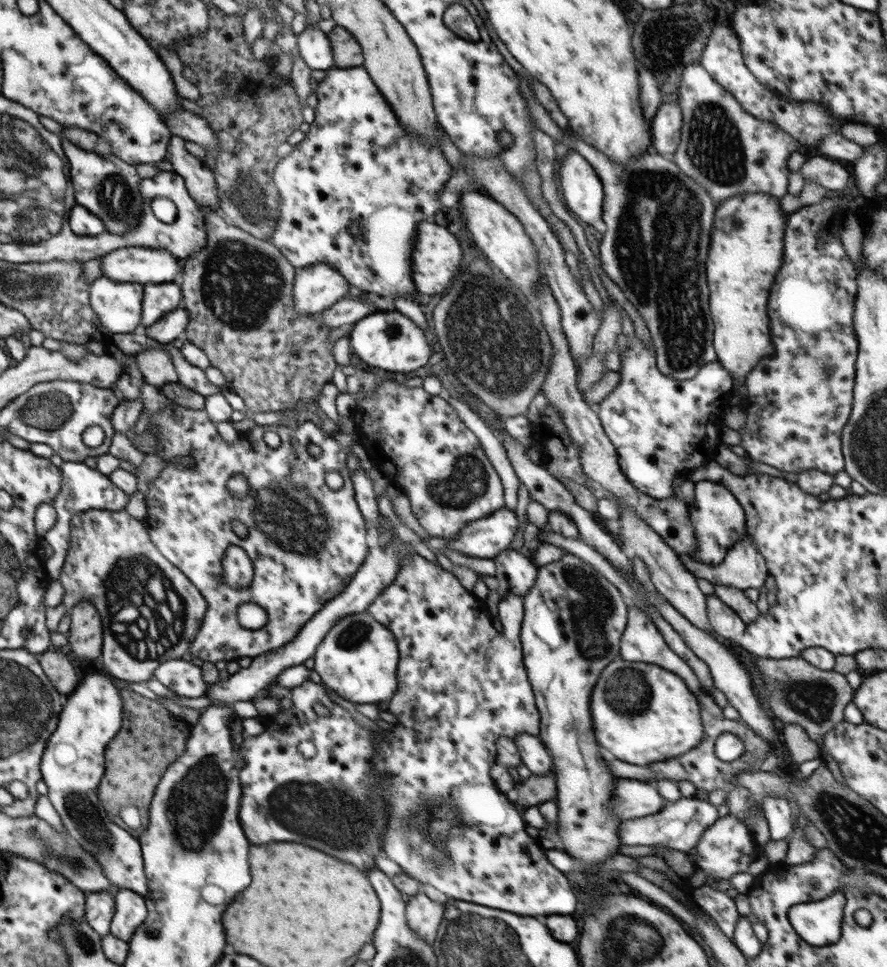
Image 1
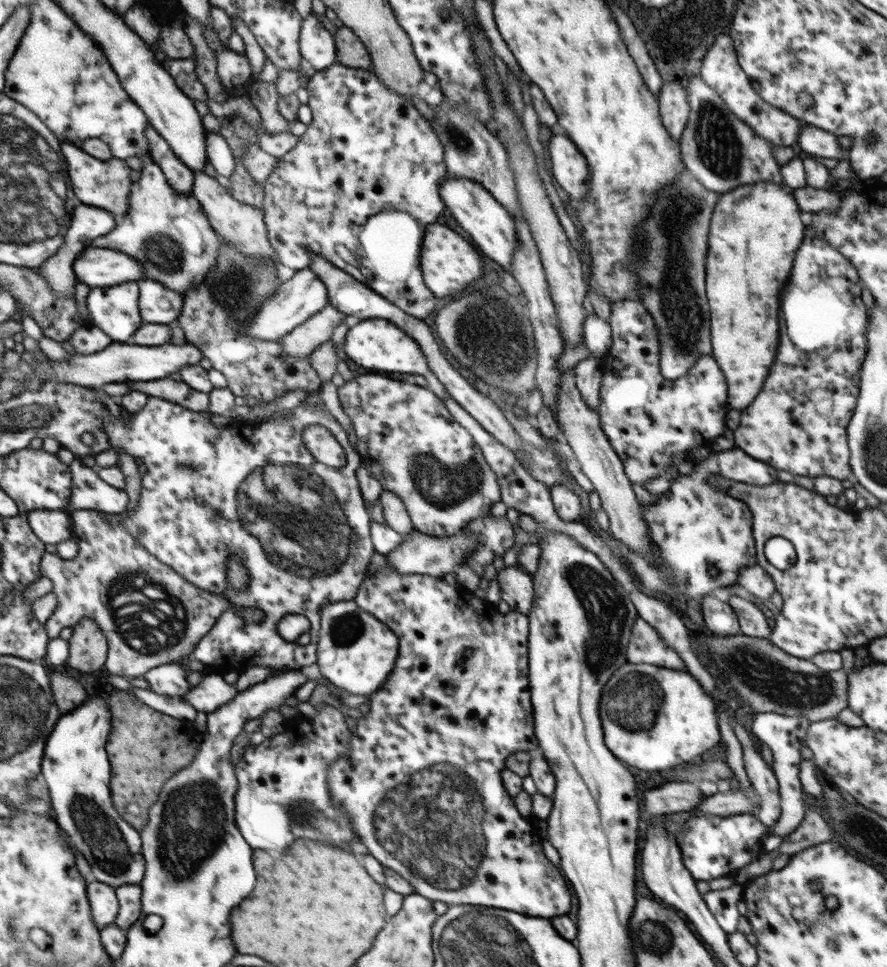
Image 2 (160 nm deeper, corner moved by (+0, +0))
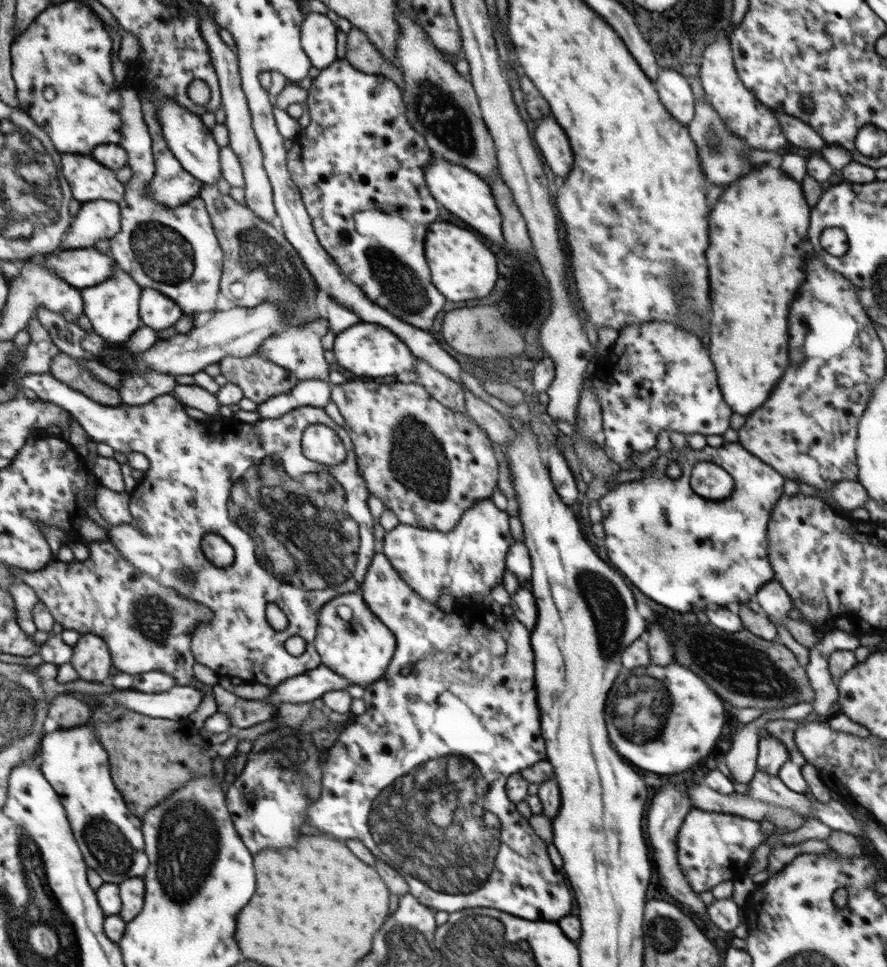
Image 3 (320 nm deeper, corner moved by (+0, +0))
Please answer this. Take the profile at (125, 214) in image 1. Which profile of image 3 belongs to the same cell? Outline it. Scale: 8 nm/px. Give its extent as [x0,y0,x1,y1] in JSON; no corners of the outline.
[60,152,125,205]

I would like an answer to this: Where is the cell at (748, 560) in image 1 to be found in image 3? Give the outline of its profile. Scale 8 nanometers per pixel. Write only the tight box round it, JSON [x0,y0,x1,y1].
[755,578,794,624]

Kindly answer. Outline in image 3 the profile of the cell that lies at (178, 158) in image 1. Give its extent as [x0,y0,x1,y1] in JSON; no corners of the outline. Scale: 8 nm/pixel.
[198,183,321,326]

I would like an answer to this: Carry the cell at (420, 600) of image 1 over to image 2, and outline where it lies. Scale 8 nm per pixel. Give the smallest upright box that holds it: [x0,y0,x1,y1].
[327,552,572,920]

